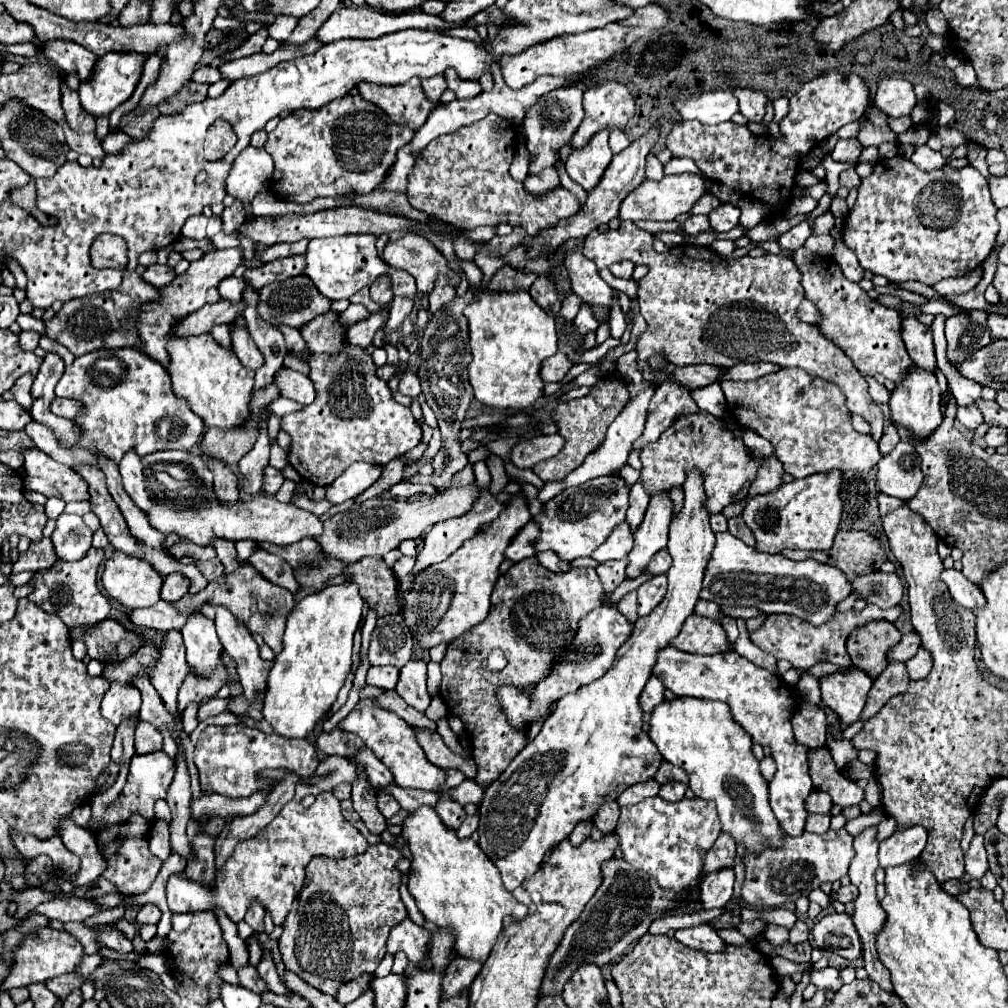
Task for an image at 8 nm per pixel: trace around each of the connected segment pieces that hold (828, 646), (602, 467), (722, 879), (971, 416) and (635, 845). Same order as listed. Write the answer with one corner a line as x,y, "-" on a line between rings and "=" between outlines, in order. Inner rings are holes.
867,605
863,611
855,613
855,611
847,611
847,613
837,613
837,617
831,617
831,621
823,623
821,627
815,627
795,615
769,615
767,621
749,635
749,639
763,651
775,655
777,659
787,659
793,663
795,669
805,671
821,661
833,663
833,665
841,665
841,667
851,667
851,659
847,657
847,649
845,649
845,641
851,633
851,629
855,629
857,625
863,625
867,621
873,619
887,619
894,622
902,614
903,610
900,605
889,609
879,609
875,605
=
647,387
647,389
641,391
637,397
633,397
633,399
625,405
625,409
617,415
617,419
609,425
605,443
603,443
597,451
589,453
587,459
583,461
583,465
577,467
573,473
569,473
569,477
567,477
565,481
561,481
561,483
545,483
545,487
539,491
539,501
545,503
545,501
549,501
551,497
555,497
557,493
561,493
565,487
581,485
581,483
585,483
585,481
589,481
589,479
595,479
595,477
601,477
601,475
609,475
609,473
621,469
621,467
627,463
627,451
631,451
633,441
639,439
641,433
643,433
645,419
647,419
647,407
649,407
649,401
651,401
653,393
655,393
655,387
=
721,869
717,873
709,873
701,887
703,909
725,907
733,897
733,883
735,883
733,869
=
967,405
967,407
959,407
957,409
957,419
961,425
965,425
967,429
977,429
983,423
983,415
975,405
=
651,797
637,805
621,807
615,831
627,863
655,877
663,889
673,889
683,895
697,887
703,859
721,833
721,823
713,801
685,797
679,803
669,803
661,797

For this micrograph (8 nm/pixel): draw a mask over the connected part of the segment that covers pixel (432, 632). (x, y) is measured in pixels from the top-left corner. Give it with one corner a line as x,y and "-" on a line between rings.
515,493
503,515
491,521
485,529
481,529
475,537
467,539
461,549
457,549
447,561
435,563
421,571
411,591
405,595
407,605
403,611
405,623
411,629
413,637
419,641
423,649
431,649
441,641
455,641
461,637
471,625
481,623
491,607
489,595
499,577
499,565
503,563
503,553
513,539
513,535
531,521
529,505
525,493

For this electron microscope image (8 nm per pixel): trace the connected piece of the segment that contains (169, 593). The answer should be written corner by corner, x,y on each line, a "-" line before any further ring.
169,573
163,579
161,599
165,599
165,601
179,601
187,591
189,591
187,577
183,577
181,573

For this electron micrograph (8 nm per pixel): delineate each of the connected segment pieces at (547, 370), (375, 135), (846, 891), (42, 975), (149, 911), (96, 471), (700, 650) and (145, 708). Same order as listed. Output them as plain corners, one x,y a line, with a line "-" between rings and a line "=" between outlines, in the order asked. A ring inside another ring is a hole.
557,351
547,361
543,361
543,365
541,365
541,377
543,377
545,383
549,383
549,381
561,381
569,369
571,369
571,361
567,359
565,353
=
345,95
333,99
317,111
295,111
279,121
273,133
265,143
265,151
275,159
275,173
269,181
269,191
273,195
285,195
287,201
293,203
309,203
315,197
341,195
341,193
371,193
377,189
379,181
387,177
387,169
395,163
395,153
407,145
413,137
413,129
395,125
389,117
385,117
383,109
365,101
363,97
=
847,885
847,887
839,887
837,891
833,891
833,893
829,895
829,901
831,901
831,903
833,903
833,901
841,901
841,903
845,905
845,903
853,901
855,897
857,897
855,885
=
43,927
39,933
31,933
31,937
23,937
23,945
15,949
15,965
11,967
11,973
5,979
3,989
27,987
31,983
43,983
49,977
71,973
81,963
81,957
83,957
83,947
73,935
65,931
57,931
53,927
=
153,903
143,905
143,907
139,909
139,913
137,913
137,923
139,923
139,925
143,925
143,923
155,925
159,919
161,919
161,911
159,911
159,907
153,905
=
75,467
75,471
79,471
85,481
89,483
89,493
91,493
91,509
93,513
99,517
101,521
101,529
105,531
109,543
117,549
117,551
125,551
131,557
143,559
143,553
139,553
139,545
135,545
135,539
129,533
129,527
117,507
117,503
113,501
113,497
107,491
107,483
105,483
105,475
99,467
=
689,615
681,627
681,633
671,639
671,645
687,653
715,655
727,649
727,635
717,621
=
141,673
141,677
137,677
133,681
133,685
141,691
141,699
143,699
143,705
139,711
141,719
155,725
159,731
167,729
171,733
171,737
175,739
175,721
171,721
171,715
167,713
167,707
163,705
163,699
151,685
149,677
145,673

